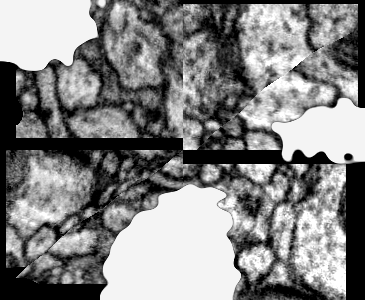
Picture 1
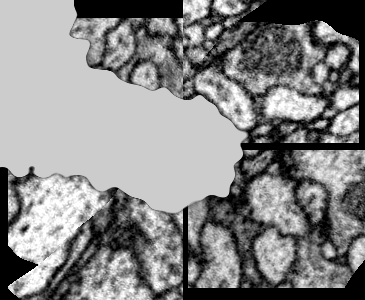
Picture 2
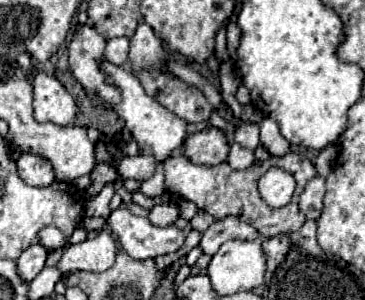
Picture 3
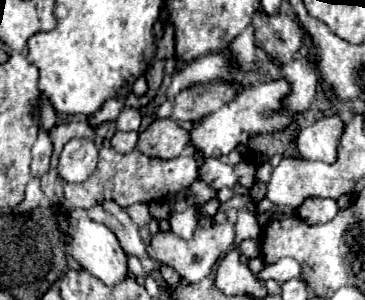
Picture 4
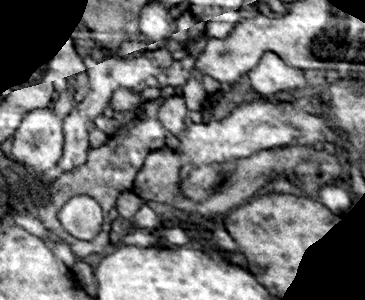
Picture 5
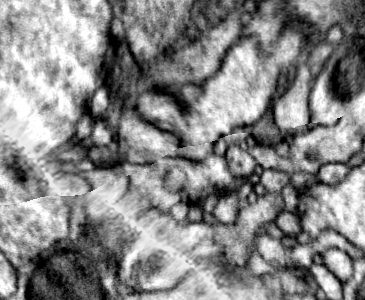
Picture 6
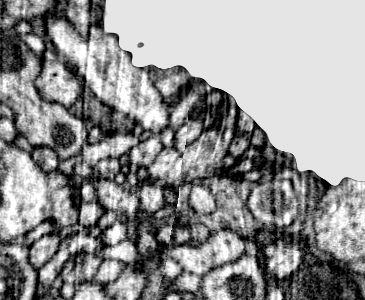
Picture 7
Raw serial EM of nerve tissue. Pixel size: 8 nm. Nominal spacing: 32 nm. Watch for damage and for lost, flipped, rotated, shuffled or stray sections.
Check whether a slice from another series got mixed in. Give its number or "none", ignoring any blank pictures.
none

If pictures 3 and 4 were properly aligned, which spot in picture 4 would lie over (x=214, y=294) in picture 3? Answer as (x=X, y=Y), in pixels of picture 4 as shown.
(x=113, y=289)

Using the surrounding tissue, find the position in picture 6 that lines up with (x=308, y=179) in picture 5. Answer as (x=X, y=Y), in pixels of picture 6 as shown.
(x=209, y=11)

